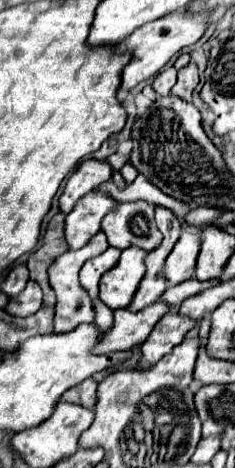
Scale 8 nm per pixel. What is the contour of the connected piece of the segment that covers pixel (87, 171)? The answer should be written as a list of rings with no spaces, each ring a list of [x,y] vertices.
[[[87,159],[79,165],[79,169],[69,177],[63,195],[59,197],[59,207],[63,213],[69,213],[75,203],[99,187],[101,183],[109,181],[113,175],[113,167],[107,161],[97,161],[97,159]]]

